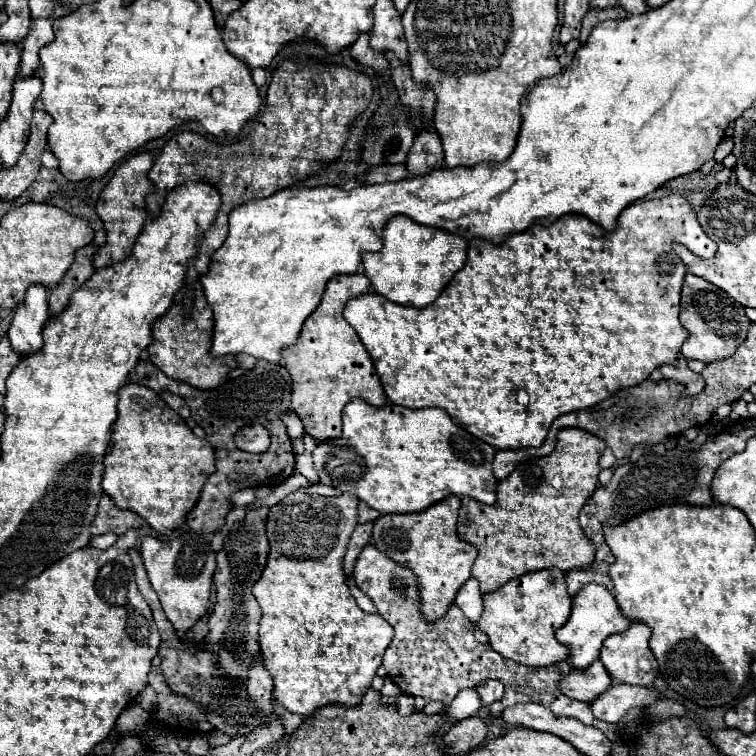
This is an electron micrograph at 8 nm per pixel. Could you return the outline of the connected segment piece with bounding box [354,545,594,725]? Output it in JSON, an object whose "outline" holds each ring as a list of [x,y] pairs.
{"outline":[[[366,545],[362,549],[354,567],[354,581],[376,603],[380,615],[394,627],[394,639],[384,653],[382,665],[388,671],[388,677],[402,689],[402,693],[446,705],[462,689],[468,689],[484,679],[498,679],[505,686],[501,699],[504,708],[516,703],[540,703],[558,717],[576,717],[584,725],[594,725],[590,703],[562,697],[562,693],[556,689],[560,677],[566,677],[568,673],[566,661],[534,669],[502,657],[490,645],[476,641],[474,623],[462,615],[458,605],[452,605],[444,619],[436,623],[422,621],[416,575],[408,567],[388,561],[388,557],[376,551],[374,545]]]}

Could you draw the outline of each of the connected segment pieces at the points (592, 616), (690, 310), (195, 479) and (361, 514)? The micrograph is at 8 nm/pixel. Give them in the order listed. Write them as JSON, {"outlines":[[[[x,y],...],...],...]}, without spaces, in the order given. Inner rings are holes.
{"outlines":[[[[588,583],[588,585],[584,585],[584,589],[580,589],[580,593],[576,593],[576,597],[572,597],[572,615],[570,615],[568,623],[556,631],[556,639],[570,649],[572,667],[586,669],[592,661],[598,659],[602,641],[608,635],[626,631],[628,627],[630,627],[630,621],[628,621],[628,617],[624,617],[620,613],[620,607],[614,599],[614,595],[604,585]]],[[[690,273],[684,277],[682,285],[680,323],[690,331],[690,337],[682,345],[682,355],[702,363],[714,363],[734,355],[736,347],[746,339],[750,329],[750,319],[742,305],[736,305],[736,301],[732,301],[732,297],[728,297],[722,289],[716,289],[716,285]]],[[[142,385],[120,389],[118,421],[104,459],[102,489],[120,509],[136,511],[148,525],[166,535],[176,531],[196,507],[206,479],[216,471],[216,455],[206,439],[198,439],[182,417],[156,391]]],[[[360,501],[360,507],[358,507],[358,521],[360,521],[360,523],[376,521],[378,517],[380,517],[380,513],[376,513],[376,511],[370,509],[368,505],[364,505],[364,501]]]]}

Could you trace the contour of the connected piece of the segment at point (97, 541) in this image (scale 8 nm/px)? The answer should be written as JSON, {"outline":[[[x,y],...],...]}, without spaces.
{"outline":[[[106,533],[106,535],[98,535],[98,537],[92,537],[90,545],[96,547],[96,549],[108,549],[118,537],[114,533]]]}

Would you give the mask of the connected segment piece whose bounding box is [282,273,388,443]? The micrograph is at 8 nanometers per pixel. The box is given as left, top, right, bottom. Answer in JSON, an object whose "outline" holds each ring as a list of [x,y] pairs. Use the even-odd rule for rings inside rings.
{"outline":[[[364,273],[336,275],[330,279],[320,305],[304,321],[298,341],[282,349],[282,367],[288,369],[292,379],[292,411],[302,419],[304,431],[316,443],[332,441],[342,435],[340,415],[344,405],[354,397],[364,399],[372,407],[388,405],[388,397],[382,391],[368,351],[364,349],[356,331],[342,317],[346,303],[352,297],[364,295],[368,291],[370,281],[364,277]]]}

